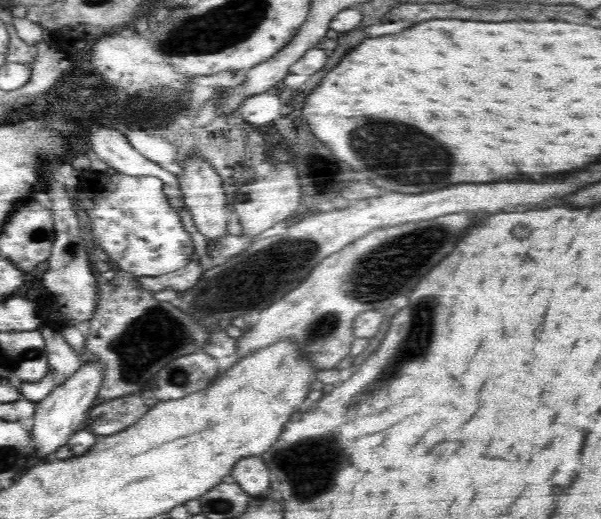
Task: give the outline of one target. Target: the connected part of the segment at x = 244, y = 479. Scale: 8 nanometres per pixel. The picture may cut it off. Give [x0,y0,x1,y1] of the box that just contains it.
[233,456,271,494]

